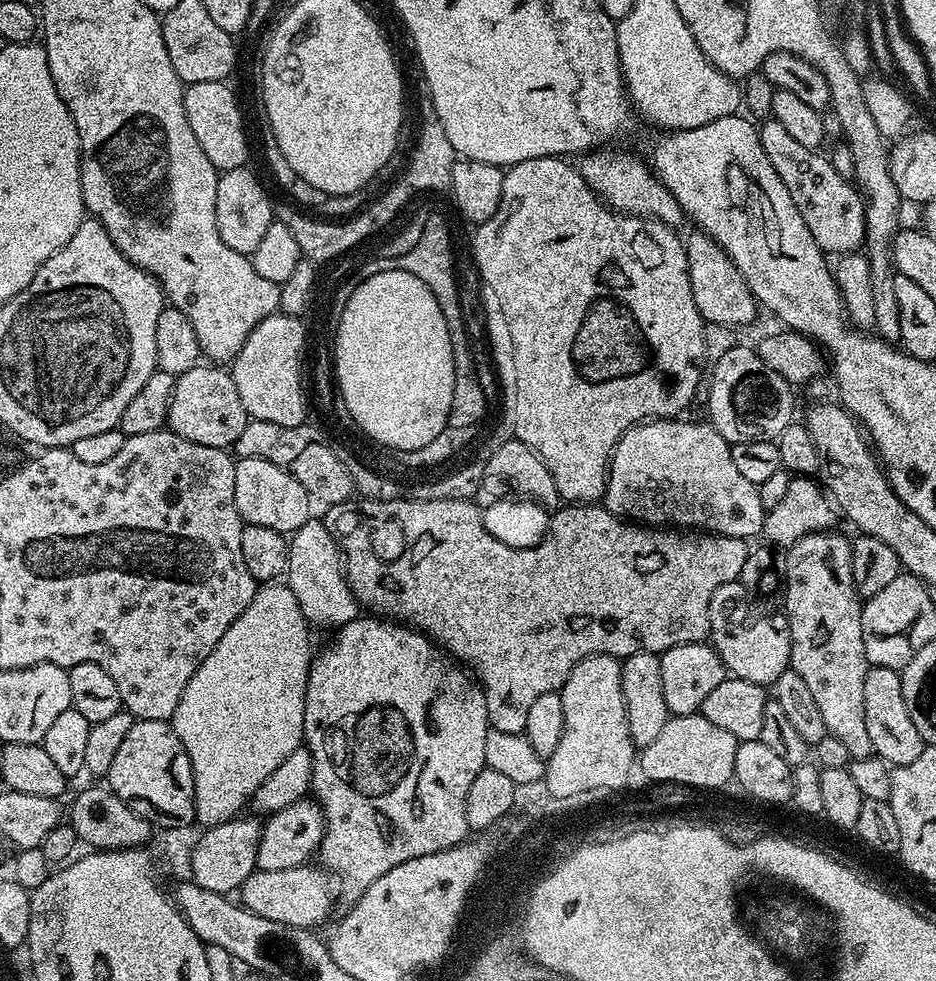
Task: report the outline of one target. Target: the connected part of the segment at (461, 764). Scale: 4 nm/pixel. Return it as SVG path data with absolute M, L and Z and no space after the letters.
M360 614L355 620L341 624L338 631L335 633L336 641L333 642L329 648L324 648L315 653L312 661L312 667L308 669L308 686L307 686L307 700L306 700L306 714L304 715L304 744L309 750L309 754L313 760L313 776L311 785L311 795L314 797L320 809L324 812L324 823L326 825L324 830L324 840L320 843L318 849L318 860L321 865L337 881L341 880L350 891L355 894L363 893L365 888L368 888L374 882L378 882L378 878L382 878L382 874L386 874L390 870L394 870L394 866L402 866L402 862L410 862L410 858L422 858L426 854L434 854L435 852L442 852L447 848L452 848L455 844L465 843L466 837L469 835L470 829L466 822L466 794L470 794L470 786L474 782L474 778L478 778L478 774L485 767L485 745L486 736L490 729L488 722L488 715L486 714L486 698L484 697L484 690L479 683L453 657L445 654L429 637L425 636L423 632L411 627L405 626L403 623L397 622L391 618L381 618L376 614Z

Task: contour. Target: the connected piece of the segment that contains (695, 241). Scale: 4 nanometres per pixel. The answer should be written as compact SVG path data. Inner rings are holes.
M692 230L686 236L688 250L688 273L692 283L694 302L700 311L700 317L709 325L720 324L723 329L732 330L740 328L743 324L755 322L758 313L758 301L746 278L742 278L742 270L734 266L730 254L714 238L710 238L699 230Z

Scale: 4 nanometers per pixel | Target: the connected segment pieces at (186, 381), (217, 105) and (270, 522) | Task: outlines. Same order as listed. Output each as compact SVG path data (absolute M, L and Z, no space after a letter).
M200 362L176 377L166 421L174 434L202 446L228 450L235 445L238 434L246 430L249 419L242 398L238 398L238 386L234 386L232 373L227 367Z
M219 80L189 84L184 89L184 105L190 130L194 130L194 138L198 138L198 146L206 150L206 158L210 158L212 165L220 172L243 168L249 163L244 116L240 113L240 104L236 101L230 85L231 83Z
M239 458L234 470L234 506L238 506L238 514L245 524L291 534L313 515L314 504L302 482L274 466L274 462L266 462L262 458Z

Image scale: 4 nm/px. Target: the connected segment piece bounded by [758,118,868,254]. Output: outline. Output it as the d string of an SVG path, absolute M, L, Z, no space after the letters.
M765 119L758 131L762 150L766 150L766 158L770 158L770 166L778 170L782 186L790 190L790 198L794 198L798 214L802 214L810 234L814 234L814 242L818 242L825 254L857 251L865 243L868 230L864 217L864 196L858 191L857 185L840 176L838 170L834 170L831 159L825 153L823 156L823 151L794 142L782 122Z

